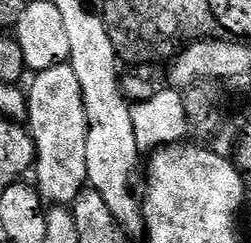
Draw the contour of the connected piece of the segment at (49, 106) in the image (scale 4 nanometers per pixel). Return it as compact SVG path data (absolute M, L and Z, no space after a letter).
M71 63L53 64L44 72L31 77L32 85L26 88L28 97L28 115L26 127L36 147L34 187L40 193L41 200L48 206L71 206L78 194L88 184L86 174L86 106L82 102L82 86L78 86L78 74L74 74Z

